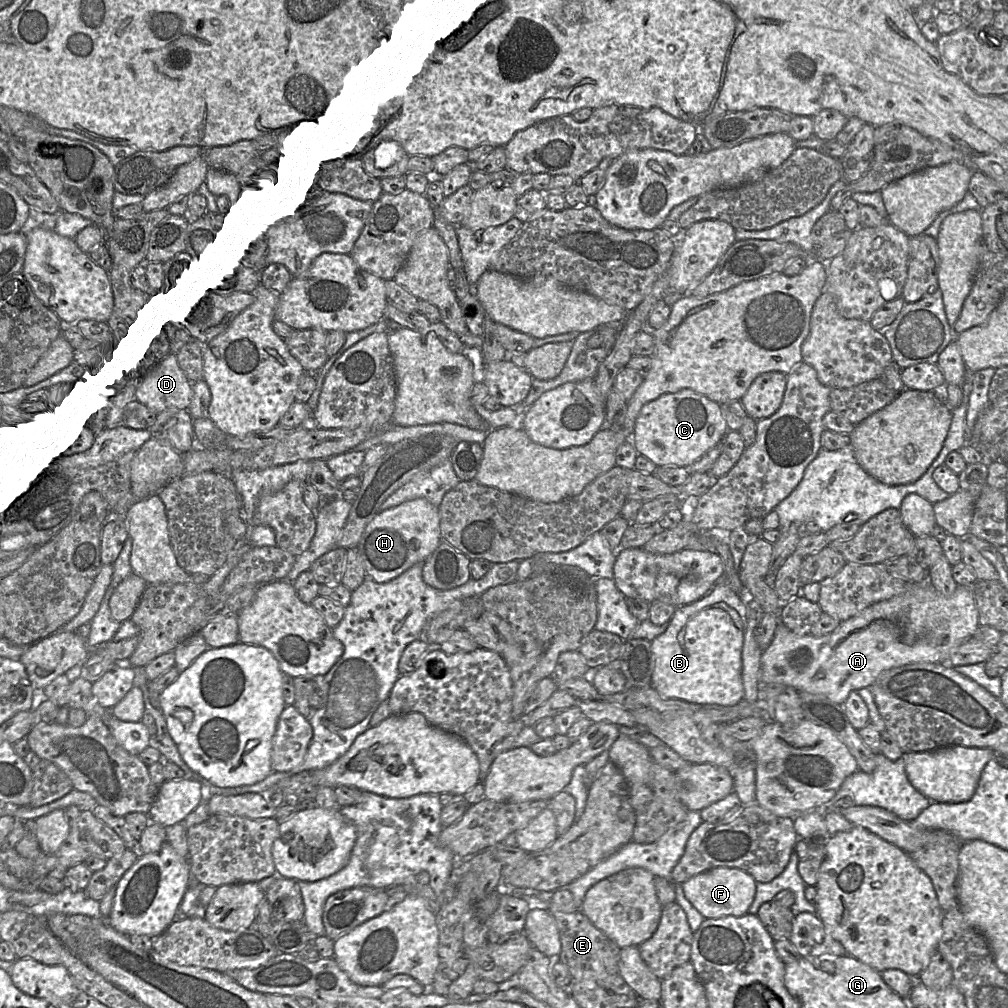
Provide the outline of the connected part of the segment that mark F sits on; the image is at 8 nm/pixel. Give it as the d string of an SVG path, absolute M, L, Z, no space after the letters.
M716 867L691 877L681 886L685 897L704 918L720 918L747 914L756 894L756 883L756 880L742 869Z

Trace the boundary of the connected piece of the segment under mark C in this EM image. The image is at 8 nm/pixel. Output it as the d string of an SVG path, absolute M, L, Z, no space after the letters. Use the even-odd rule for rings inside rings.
M682 389L675 393L662 394L642 406L635 421L632 445L638 455L647 457L657 467L689 467L714 445L721 443L727 431L727 424L718 403L691 389Z

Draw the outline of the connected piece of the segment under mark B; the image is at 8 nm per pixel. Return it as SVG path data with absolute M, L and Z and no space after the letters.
M726 581L717 582L696 602L679 606L666 630L651 641L653 672L651 686L663 697L696 704L734 706L744 698L742 647L746 629L747 603Z

